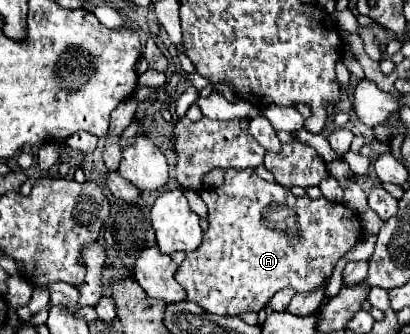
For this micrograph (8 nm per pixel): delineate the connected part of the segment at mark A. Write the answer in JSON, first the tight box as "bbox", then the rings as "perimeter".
{"bbox":[175,168,361,316],"perimeter":[[[237,168],[225,170],[225,182],[223,182],[221,186],[217,186],[217,188],[203,188],[203,190],[199,192],[199,196],[201,196],[203,202],[207,204],[207,214],[209,214],[209,216],[207,216],[207,222],[209,222],[209,230],[203,234],[203,244],[201,244],[197,250],[185,254],[183,264],[177,266],[175,280],[177,280],[177,282],[183,286],[183,290],[187,292],[187,300],[199,304],[199,306],[201,306],[205,312],[209,312],[209,314],[237,316],[237,314],[245,314],[245,312],[259,312],[259,310],[269,302],[269,298],[271,298],[277,290],[281,290],[281,288],[285,288],[285,286],[291,286],[291,288],[295,288],[297,292],[315,292],[315,290],[319,290],[319,288],[323,288],[323,286],[327,284],[327,280],[329,280],[331,274],[333,274],[335,264],[337,264],[337,262],[357,244],[357,240],[361,238],[361,218],[359,218],[355,212],[351,214],[351,208],[347,208],[345,204],[329,202],[327,198],[311,200],[309,196],[305,196],[305,198],[301,198],[301,200],[296,200],[299,197],[293,196],[291,190],[285,190],[285,188],[279,186],[279,184],[269,184],[269,182],[265,182],[265,180],[259,178],[259,176],[255,174],[255,170],[251,170],[251,168],[247,168],[247,170],[237,170]]]}

